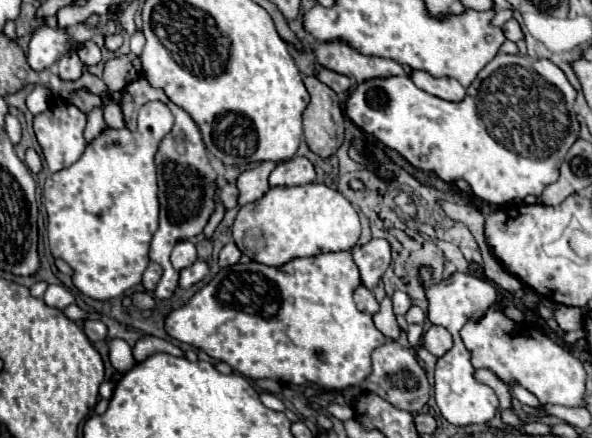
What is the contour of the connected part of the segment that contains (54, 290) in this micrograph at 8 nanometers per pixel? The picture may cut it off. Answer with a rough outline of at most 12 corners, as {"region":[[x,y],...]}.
{"region":[[50,284],[44,302],[62,310],[74,296],[62,284]]}

